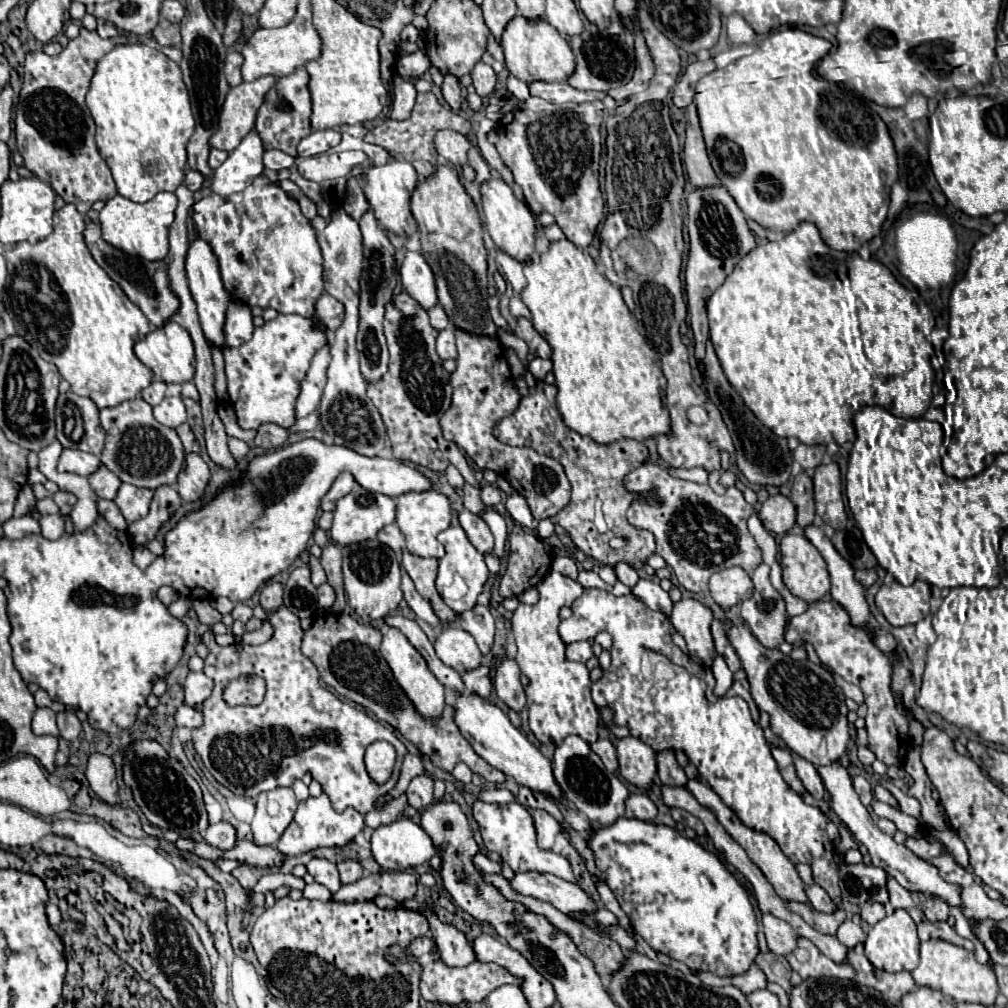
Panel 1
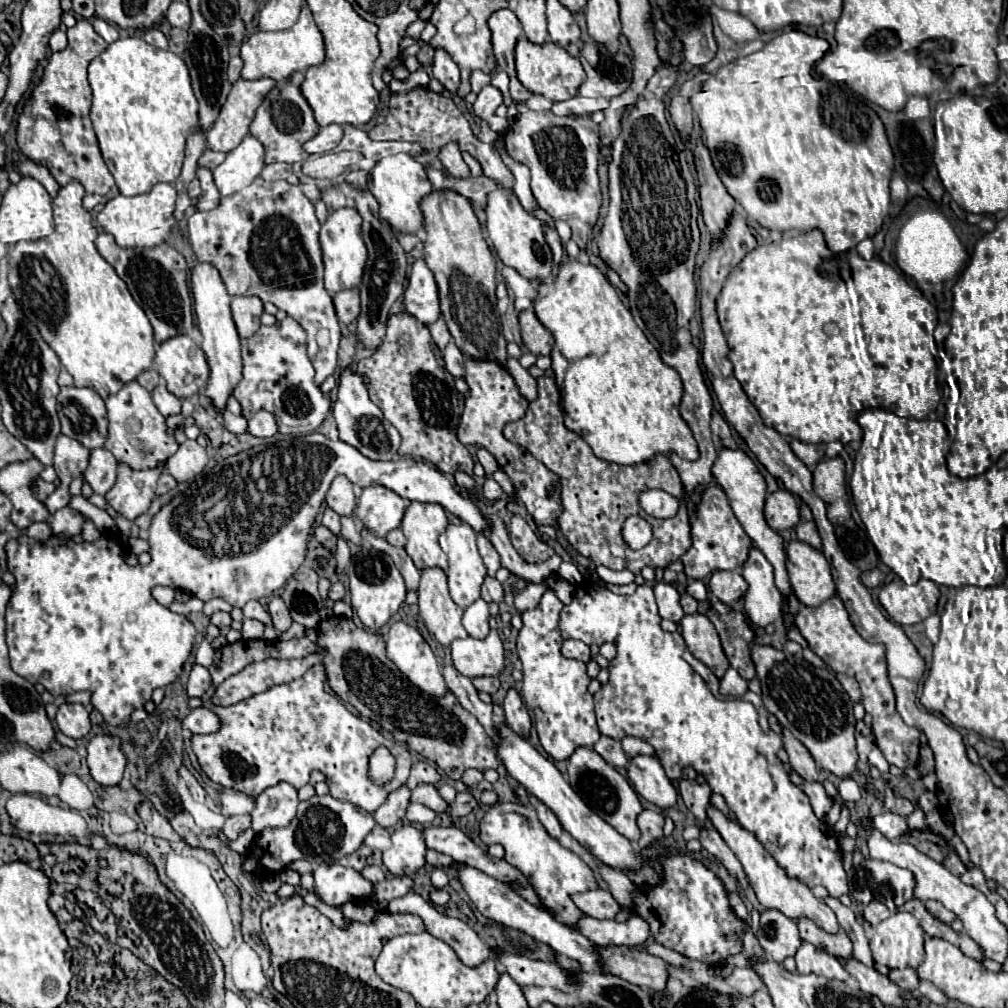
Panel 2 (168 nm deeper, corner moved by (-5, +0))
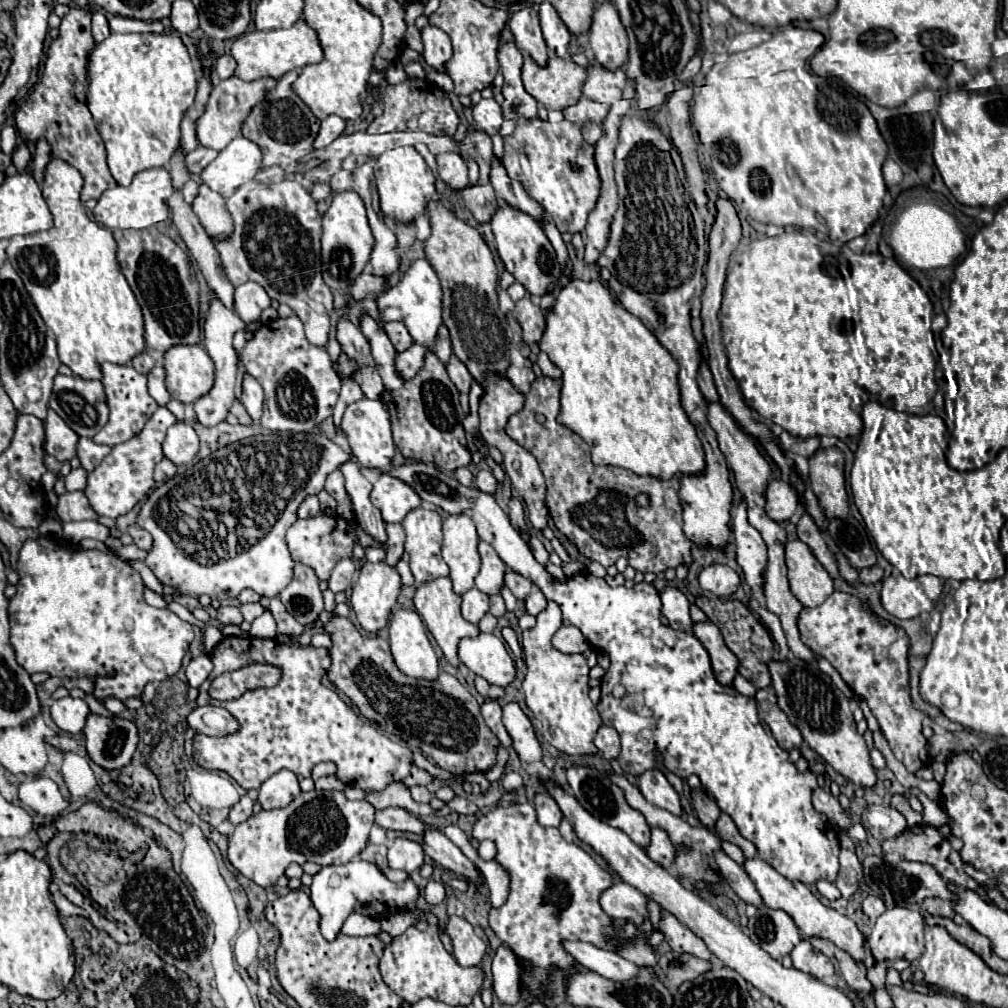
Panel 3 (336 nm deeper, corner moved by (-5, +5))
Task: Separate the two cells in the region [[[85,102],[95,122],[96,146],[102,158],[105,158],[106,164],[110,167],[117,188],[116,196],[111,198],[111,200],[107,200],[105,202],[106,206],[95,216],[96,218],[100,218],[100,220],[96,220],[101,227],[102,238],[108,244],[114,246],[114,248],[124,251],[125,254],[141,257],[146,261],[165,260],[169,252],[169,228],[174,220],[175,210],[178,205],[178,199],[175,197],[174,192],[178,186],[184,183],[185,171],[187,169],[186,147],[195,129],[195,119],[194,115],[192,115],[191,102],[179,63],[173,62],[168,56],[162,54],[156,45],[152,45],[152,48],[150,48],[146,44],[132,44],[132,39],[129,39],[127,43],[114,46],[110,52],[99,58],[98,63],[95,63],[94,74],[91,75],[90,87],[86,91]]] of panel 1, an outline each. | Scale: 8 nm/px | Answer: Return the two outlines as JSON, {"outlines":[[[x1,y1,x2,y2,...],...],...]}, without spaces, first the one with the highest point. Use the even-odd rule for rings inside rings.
{"outlines":[[[129,39,127,43,114,46,95,63,85,102,95,122,96,146,110,167,120,196,144,203,158,192,175,192,184,183,186,147,195,129,195,119,179,63,162,54,156,45,150,48,146,44,132,44]],[[158,192,148,202,139,203,128,200,116,193,105,202,106,206,96,214,101,227,102,238,125,254,141,257,146,261,165,260,169,252,169,228,175,217,178,199,174,192]]]}

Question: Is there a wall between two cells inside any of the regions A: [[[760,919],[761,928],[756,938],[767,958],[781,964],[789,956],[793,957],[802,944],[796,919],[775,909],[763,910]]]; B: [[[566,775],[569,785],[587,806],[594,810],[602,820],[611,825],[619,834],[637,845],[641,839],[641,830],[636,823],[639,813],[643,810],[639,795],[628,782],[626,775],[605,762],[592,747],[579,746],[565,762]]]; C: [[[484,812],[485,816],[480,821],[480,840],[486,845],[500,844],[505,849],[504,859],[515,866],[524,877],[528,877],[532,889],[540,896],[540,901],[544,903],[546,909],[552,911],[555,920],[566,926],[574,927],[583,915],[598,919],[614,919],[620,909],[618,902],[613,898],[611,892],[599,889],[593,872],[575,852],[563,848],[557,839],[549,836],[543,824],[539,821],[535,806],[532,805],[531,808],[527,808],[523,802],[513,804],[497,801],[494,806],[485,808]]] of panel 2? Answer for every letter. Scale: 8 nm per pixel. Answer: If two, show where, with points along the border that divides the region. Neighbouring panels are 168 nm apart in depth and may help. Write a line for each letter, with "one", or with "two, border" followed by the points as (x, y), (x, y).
A: one
B: one
C: two, border (598, 887), (574, 892), (570, 896), (570, 899), (584, 914)

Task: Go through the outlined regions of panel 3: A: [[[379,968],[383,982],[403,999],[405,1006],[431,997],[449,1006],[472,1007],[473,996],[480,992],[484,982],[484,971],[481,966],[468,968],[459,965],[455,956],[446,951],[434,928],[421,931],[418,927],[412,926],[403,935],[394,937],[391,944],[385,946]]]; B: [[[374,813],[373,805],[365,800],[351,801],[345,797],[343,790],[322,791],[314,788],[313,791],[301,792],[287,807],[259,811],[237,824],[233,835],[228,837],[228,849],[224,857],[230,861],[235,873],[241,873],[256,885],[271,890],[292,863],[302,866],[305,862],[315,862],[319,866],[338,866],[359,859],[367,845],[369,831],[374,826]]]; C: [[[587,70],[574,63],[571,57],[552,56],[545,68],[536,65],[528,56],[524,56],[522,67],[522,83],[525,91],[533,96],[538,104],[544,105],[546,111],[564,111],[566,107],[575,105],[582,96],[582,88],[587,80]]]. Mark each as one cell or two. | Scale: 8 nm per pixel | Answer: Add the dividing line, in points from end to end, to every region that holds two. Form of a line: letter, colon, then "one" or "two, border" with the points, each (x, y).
A: one
B: one
C: one

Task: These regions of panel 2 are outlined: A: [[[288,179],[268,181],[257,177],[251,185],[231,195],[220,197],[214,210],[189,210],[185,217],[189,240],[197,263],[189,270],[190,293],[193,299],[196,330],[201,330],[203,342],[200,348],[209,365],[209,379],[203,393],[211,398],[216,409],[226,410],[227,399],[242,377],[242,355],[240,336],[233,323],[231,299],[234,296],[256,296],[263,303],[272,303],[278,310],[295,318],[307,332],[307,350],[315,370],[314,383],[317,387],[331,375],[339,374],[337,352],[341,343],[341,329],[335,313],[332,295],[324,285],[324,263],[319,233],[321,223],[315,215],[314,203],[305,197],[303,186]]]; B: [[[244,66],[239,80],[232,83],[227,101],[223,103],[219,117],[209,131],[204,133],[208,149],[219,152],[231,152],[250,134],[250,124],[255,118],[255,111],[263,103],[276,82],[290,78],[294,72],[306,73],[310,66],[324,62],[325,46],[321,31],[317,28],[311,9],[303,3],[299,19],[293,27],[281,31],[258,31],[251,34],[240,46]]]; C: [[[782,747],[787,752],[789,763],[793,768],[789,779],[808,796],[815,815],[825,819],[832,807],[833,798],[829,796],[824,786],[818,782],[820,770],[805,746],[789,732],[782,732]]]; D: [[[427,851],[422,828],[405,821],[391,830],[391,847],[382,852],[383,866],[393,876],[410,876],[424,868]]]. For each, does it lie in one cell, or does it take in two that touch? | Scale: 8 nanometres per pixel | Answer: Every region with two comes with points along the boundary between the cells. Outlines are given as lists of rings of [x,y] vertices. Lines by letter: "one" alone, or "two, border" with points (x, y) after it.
A: two, border (197, 261), (209, 261), (214, 266), (226, 287), (227, 293), (231, 297)
B: two, border (242, 78), (270, 77), (276, 81)
C: two, border (793, 771), (796, 771), (807, 781), (818, 782)
D: one

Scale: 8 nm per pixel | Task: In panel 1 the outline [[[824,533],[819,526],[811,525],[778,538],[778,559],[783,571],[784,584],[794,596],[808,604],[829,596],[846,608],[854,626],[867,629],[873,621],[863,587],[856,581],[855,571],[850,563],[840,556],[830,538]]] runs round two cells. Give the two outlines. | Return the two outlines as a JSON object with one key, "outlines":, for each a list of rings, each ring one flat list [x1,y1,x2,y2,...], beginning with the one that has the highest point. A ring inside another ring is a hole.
{"outlines":[[[807,526,802,532,826,562,831,579,829,598,846,608,854,626,867,629,873,624,869,604,864,597,862,585,854,577,855,571,850,563,840,556,830,538,819,526]],[[796,529,778,538,778,549,784,584,794,596,808,604,828,598,831,592,831,579,826,562,818,549,804,536,802,530]]]}

